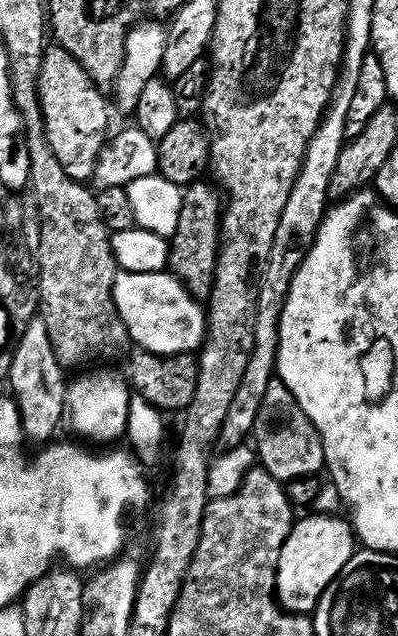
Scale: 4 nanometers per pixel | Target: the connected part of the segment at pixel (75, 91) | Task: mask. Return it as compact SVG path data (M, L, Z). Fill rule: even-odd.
M52 46L44 51L39 101L43 107L47 137L53 152L57 154L57 162L65 166L65 174L80 182L90 181L94 177L99 155L109 140L107 100L103 92L104 89L95 84L85 66L69 50Z

